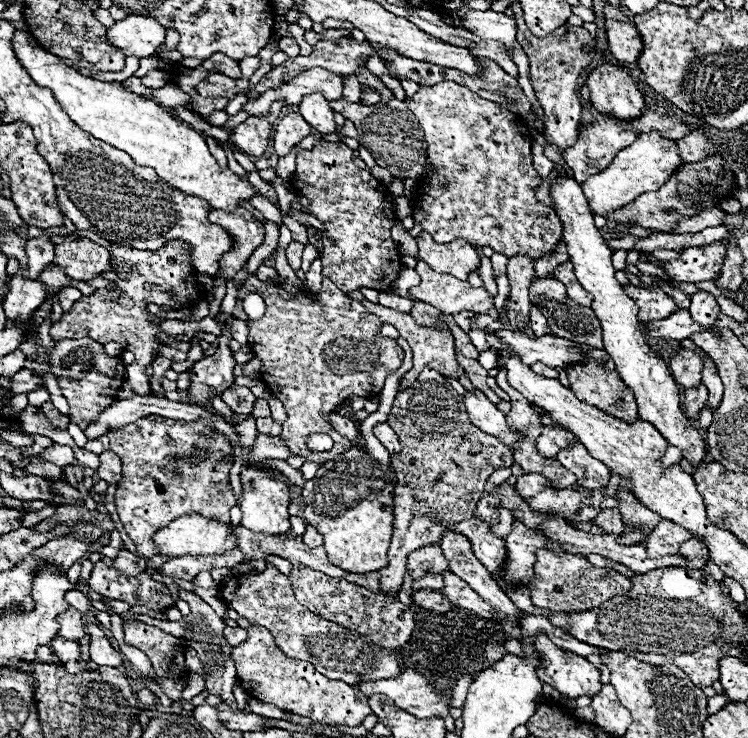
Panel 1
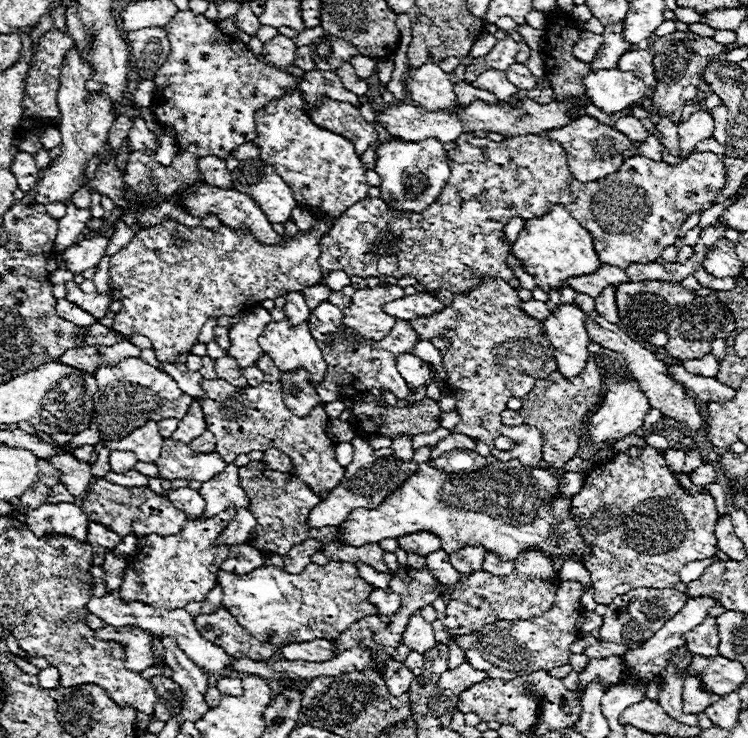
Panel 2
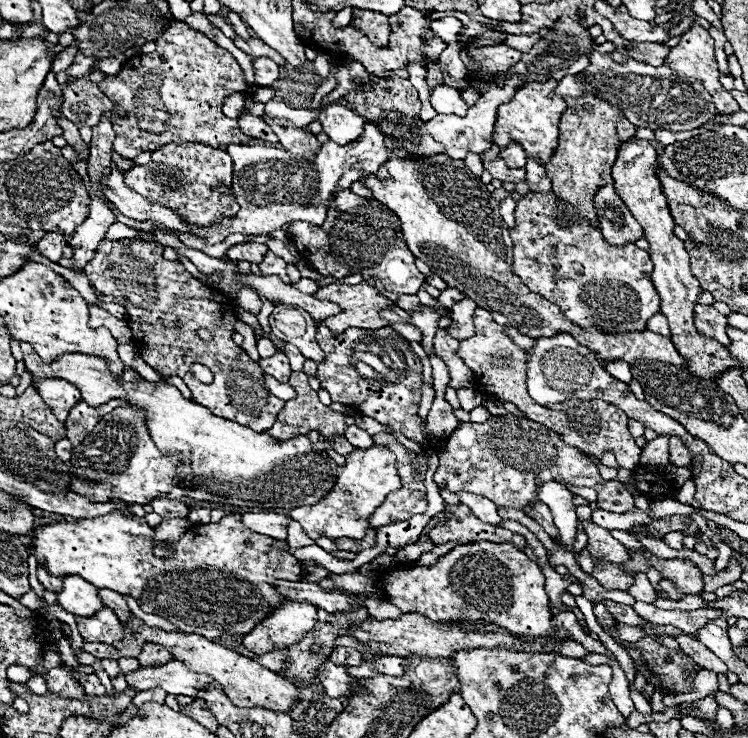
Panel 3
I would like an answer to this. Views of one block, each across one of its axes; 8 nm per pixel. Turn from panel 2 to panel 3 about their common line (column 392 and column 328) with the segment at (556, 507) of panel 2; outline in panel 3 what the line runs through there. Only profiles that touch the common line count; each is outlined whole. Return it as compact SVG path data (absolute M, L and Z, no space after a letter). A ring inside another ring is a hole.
M372 446L368 450L354 450L346 458L346 464L338 470L334 488L318 504L294 508L290 516L302 524L302 528L312 540L320 536L360 540L370 528L368 518L374 514L378 504L382 504L382 500L386 500L390 492L400 488L400 476L396 474L394 464L396 456L388 448Z

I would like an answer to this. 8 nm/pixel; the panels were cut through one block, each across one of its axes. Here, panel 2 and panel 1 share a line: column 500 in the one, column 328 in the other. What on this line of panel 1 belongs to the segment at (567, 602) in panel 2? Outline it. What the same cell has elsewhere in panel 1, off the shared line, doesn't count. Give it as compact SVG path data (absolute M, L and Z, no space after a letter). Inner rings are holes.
M268 564L268 568L260 574L234 576L224 584L220 594L228 608L234 608L242 618L248 618L250 624L258 624L270 630L274 642L286 656L312 662L316 670L330 680L342 680L350 686L358 686L362 682L388 680L400 674L398 654L394 650L374 644L364 634L314 616L306 606L296 602L288 576L278 572L278 568L274 568L272 564Z

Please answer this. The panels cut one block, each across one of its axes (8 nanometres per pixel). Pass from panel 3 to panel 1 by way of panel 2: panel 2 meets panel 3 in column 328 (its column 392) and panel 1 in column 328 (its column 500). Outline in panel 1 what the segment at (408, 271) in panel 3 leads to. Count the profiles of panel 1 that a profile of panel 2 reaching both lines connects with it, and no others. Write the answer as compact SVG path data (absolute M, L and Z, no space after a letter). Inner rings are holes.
M320 140L312 150L298 150L296 172L290 182L298 196L310 200L310 214L324 222L322 276L330 278L344 294L360 288L388 290L402 270L398 246L390 236L396 214L388 188L354 164L346 144L326 140Z

